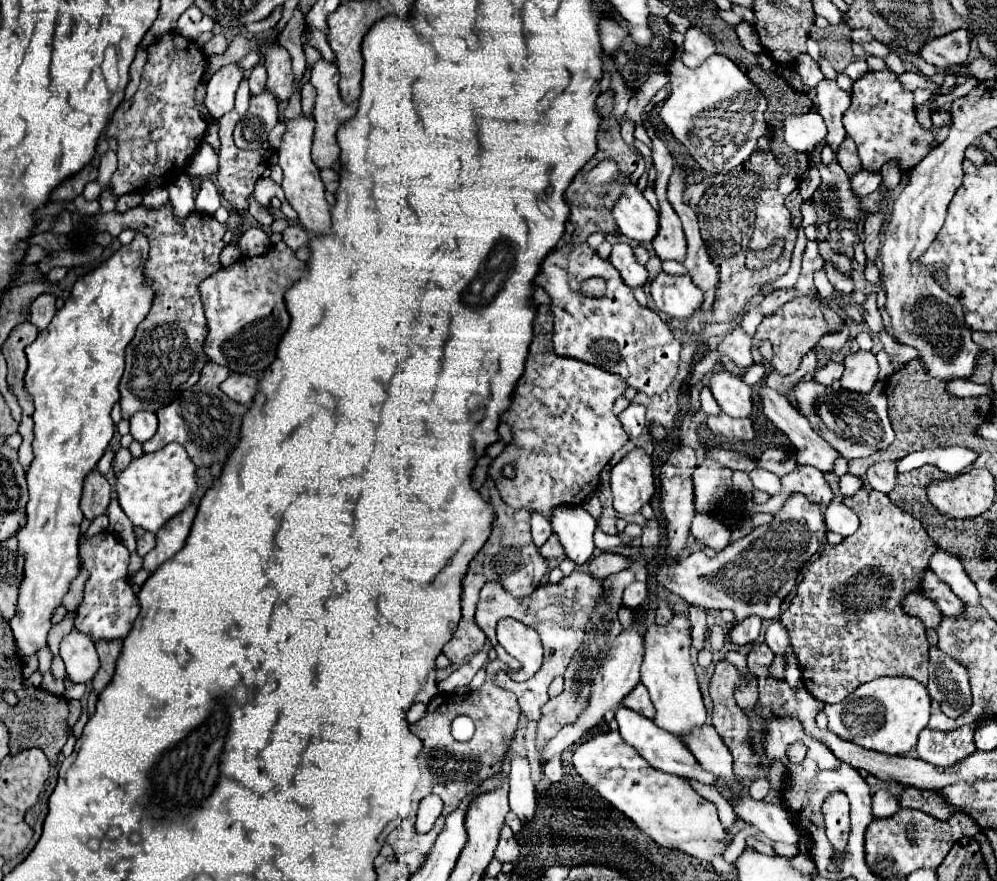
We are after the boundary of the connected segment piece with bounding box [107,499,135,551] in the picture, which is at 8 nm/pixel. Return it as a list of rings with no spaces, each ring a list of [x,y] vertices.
[[[117,499],[111,501],[109,505],[109,511],[107,511],[107,517],[109,517],[109,531],[113,535],[117,535],[117,539],[121,539],[121,543],[125,543],[125,547],[129,551],[135,551],[135,533],[133,533],[133,523],[127,519],[127,515],[121,511]]]

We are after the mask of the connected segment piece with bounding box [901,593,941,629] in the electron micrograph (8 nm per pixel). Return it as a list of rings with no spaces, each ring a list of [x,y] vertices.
[[[909,593],[905,601],[901,601],[901,607],[907,615],[921,619],[927,629],[935,629],[941,621],[941,611],[935,607],[935,603],[917,593]]]

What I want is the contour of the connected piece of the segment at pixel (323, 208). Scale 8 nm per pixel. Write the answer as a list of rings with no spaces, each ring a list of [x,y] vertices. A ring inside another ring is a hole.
[[[299,115],[295,119],[281,119],[285,123],[285,133],[281,137],[281,145],[277,149],[279,155],[279,167],[283,171],[283,191],[289,201],[289,205],[299,213],[299,223],[315,233],[323,235],[329,231],[331,225],[331,207],[325,201],[325,191],[323,191],[323,181],[319,177],[317,165],[311,161],[311,143],[313,143],[313,129],[315,121],[307,115]]]

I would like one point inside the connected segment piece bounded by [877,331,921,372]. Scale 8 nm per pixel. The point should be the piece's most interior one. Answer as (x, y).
(899, 354)

